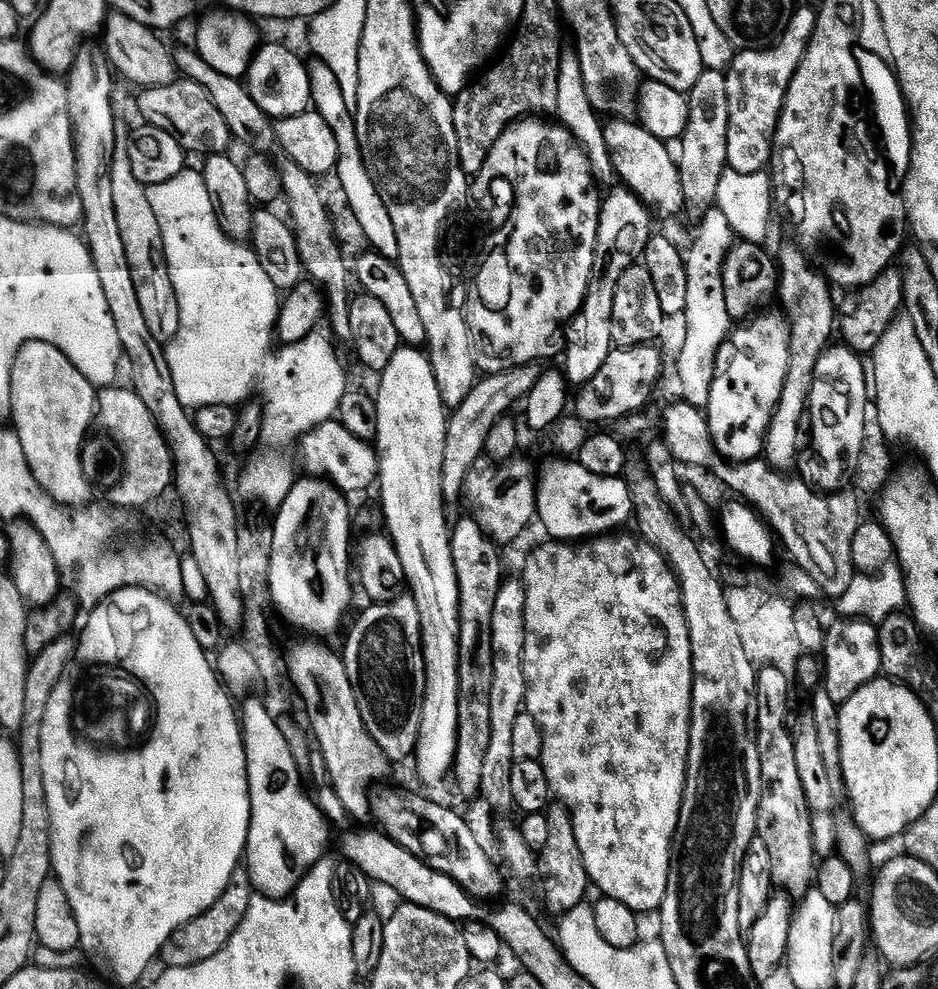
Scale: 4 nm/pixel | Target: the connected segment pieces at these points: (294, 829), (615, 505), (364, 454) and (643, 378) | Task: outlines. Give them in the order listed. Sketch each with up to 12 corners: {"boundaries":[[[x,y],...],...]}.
{"boundaries":[[[263,699],[242,704],[252,798],[246,868],[295,893],[329,851],[289,734]],[[579,462],[543,481],[539,519],[549,537],[584,542],[628,520],[628,488],[608,496]],[[339,419],[300,437],[309,477],[364,492],[378,452]],[[656,346],[617,347],[580,398],[585,423],[643,411],[664,376]]]}

